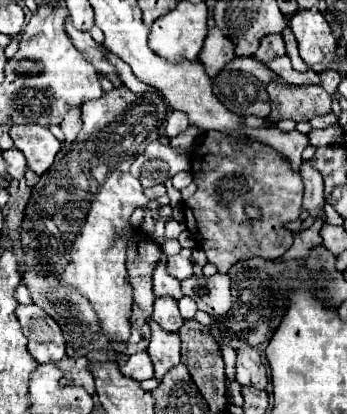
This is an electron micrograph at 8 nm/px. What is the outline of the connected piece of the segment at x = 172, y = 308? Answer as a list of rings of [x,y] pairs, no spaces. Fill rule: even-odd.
[[[156,298],[152,318],[166,332],[178,332],[184,322],[178,312],[178,304],[172,298]]]

